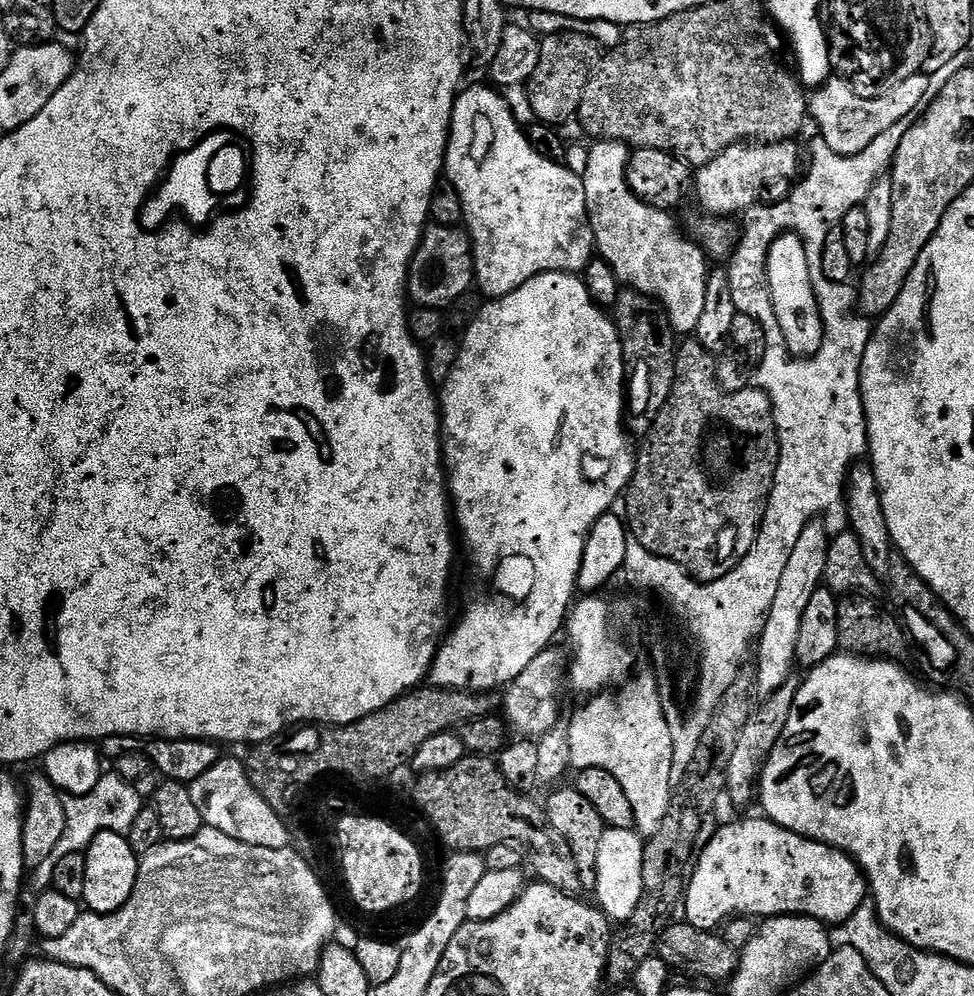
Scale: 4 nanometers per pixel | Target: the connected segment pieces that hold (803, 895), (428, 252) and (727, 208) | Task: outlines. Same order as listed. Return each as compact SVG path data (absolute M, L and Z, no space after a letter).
M759 818L760 820L736 820L733 824L728 824L724 829L713 831L712 841L704 848L704 853L700 855L698 866L694 870L691 880L688 881L688 893L686 894L686 902L684 903L683 915L686 917L687 923L692 924L696 928L701 928L707 932L719 929L729 918L767 918L770 916L809 916L815 920L824 921L825 925L835 926L849 920L854 914L854 910L861 908L869 895L867 879L863 872L848 853L841 848L832 848L829 844L823 844L817 840L811 840L805 836L800 836L797 832L786 830L782 826L778 826L772 820L767 818Z
M441 224L425 227L424 236L408 267L408 296L411 303L422 308L444 310L447 304L454 303L473 284L472 241L468 239L467 231Z
M748 142L732 144L695 173L694 196L700 199L705 213L717 218L732 218L735 212L754 207L767 184L790 179L799 164L800 148L796 142L768 142L763 146L753 146Z

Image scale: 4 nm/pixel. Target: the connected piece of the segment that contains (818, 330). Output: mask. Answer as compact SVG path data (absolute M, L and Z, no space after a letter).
M787 231L777 236L768 247L766 287L772 298L772 309L780 332L784 336L785 349L796 358L814 355L824 341L824 323L820 320L820 307L812 290L804 244L796 233Z

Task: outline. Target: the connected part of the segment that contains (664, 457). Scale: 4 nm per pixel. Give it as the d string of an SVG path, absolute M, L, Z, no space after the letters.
M694 338L679 345L676 350L676 377L674 386L670 390L670 398L666 406L658 414L649 430L646 439L643 441L644 449L639 449L636 457L636 469L632 475L632 483L626 489L626 501L628 500L628 516L626 515L626 527L631 536L638 538L650 554L658 554L662 558L670 558L670 562L678 562L678 566L685 568L694 580L705 584L714 582L730 570L737 568L746 558L746 554L754 546L756 536L760 532L760 524L764 521L764 505L768 502L768 494L772 491L772 479L776 473L776 459L780 457L780 443L776 440L775 418L772 416L772 403L770 398L758 386L727 392L716 377L717 357L708 352Z

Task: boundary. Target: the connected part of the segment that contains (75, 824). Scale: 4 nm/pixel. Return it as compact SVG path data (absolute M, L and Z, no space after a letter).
M119 774L111 775L101 775L98 786L94 786L94 790L90 794L79 797L73 803L76 804L73 808L71 805L68 828L62 834L58 846L54 846L52 853L41 864L35 865L34 871L36 873L33 876L31 873L31 883L33 880L38 886L37 889L48 890L52 888L54 866L58 866L58 858L66 858L66 854L84 852L92 843L92 839L100 832L123 832L127 834L130 826L134 826L134 818L138 818L142 807L142 797L136 792L135 783L125 780Z

